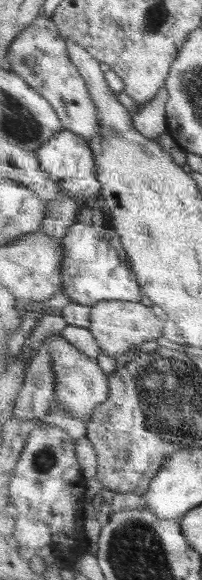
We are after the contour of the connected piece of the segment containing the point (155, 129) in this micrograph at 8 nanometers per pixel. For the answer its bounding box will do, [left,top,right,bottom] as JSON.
[134,87,170,139]

